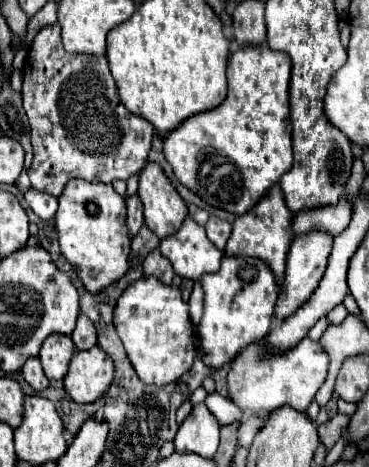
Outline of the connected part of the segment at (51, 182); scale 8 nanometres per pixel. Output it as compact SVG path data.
M58 23L44 27L34 43L30 45L26 67L24 67L24 85L22 85L24 109L30 119L30 135L34 147L34 159L28 169L30 183L34 189L60 197L68 179L86 179L112 183L116 179L128 179L140 173L146 165L150 141L154 127L140 115L130 113L118 99L114 79L108 69L106 55L72 55L66 53L60 41Z

